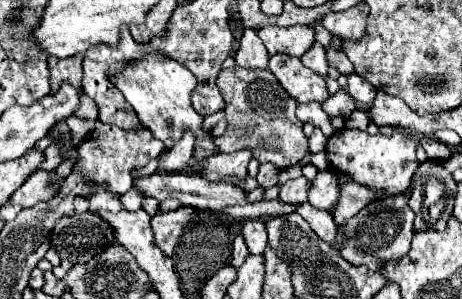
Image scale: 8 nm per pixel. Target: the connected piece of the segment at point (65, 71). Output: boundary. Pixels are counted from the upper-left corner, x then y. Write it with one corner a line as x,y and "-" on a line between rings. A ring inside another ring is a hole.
82,54
70,56
70,58
48,58
48,68
50,68
50,86
52,92
56,92
56,88
60,88
60,84
64,80
68,80
70,84
80,84
82,80

